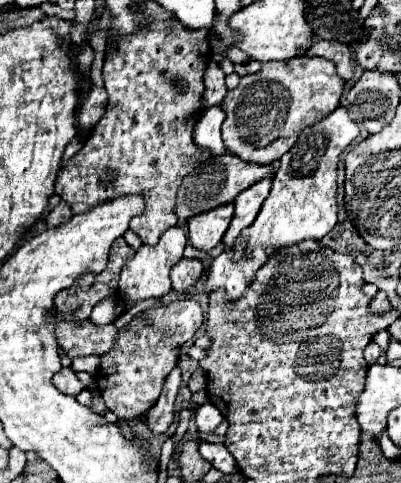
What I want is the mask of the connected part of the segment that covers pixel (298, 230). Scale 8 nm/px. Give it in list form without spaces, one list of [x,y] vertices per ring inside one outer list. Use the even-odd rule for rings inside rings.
[[[344,106],[336,108],[330,116],[318,120],[316,124],[304,128],[294,148],[290,148],[280,158],[280,168],[274,174],[270,194],[264,200],[258,218],[254,220],[250,228],[242,232],[242,236],[248,240],[242,260],[234,262],[232,250],[224,250],[218,258],[214,258],[206,278],[208,292],[216,288],[226,288],[228,296],[232,300],[238,300],[240,294],[248,288],[248,282],[252,282],[256,268],[262,268],[268,262],[268,256],[272,256],[272,252],[298,244],[306,238],[320,240],[336,226],[338,222],[338,202],[336,202],[338,160],[340,160],[340,154],[348,148],[348,144],[356,140],[358,134],[360,134],[358,124],[348,116],[348,110]]]

